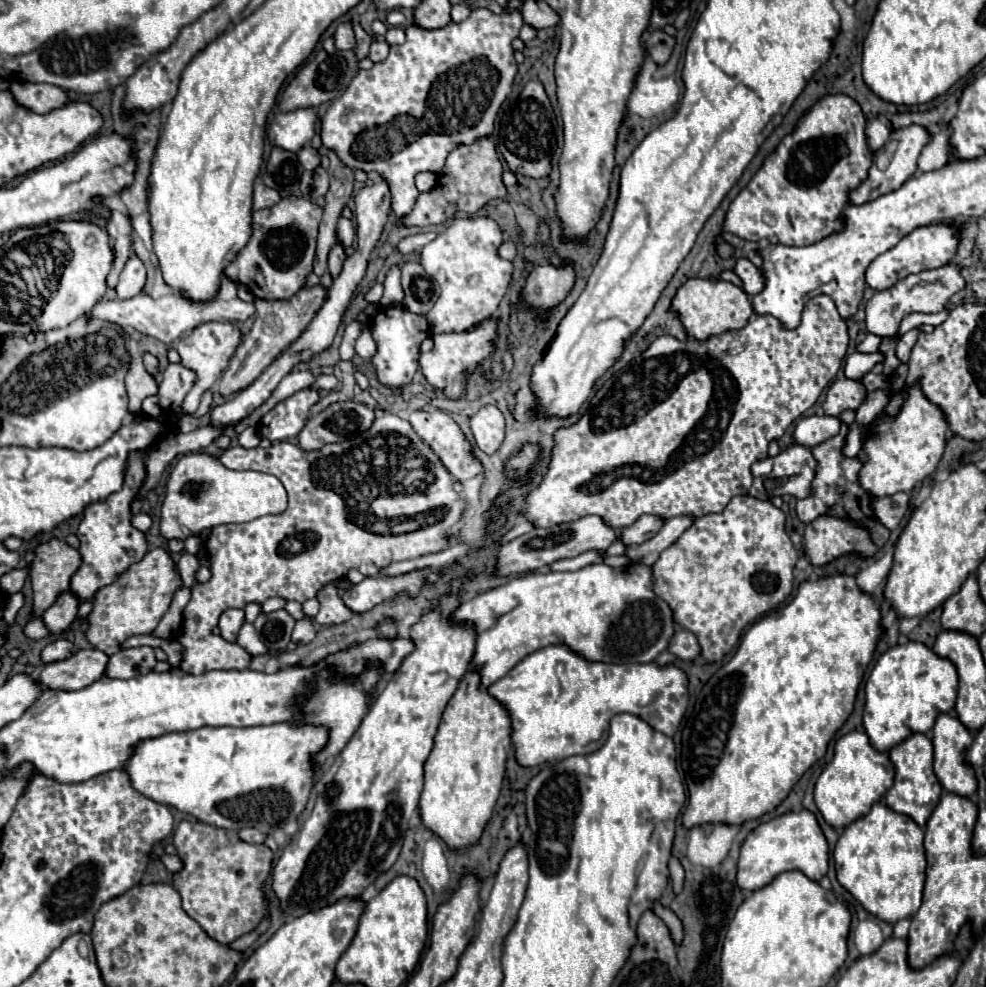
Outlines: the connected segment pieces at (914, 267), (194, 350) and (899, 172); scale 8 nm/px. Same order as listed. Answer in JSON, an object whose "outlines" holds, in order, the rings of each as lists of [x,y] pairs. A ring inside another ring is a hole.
{"outlines":[[[[934,223],[934,225],[918,227],[912,233],[908,233],[906,237],[902,237],[896,247],[878,255],[870,263],[870,267],[866,271],[866,283],[872,289],[882,291],[882,289],[892,287],[896,281],[904,279],[910,273],[920,273],[924,269],[936,269],[936,267],[942,267],[942,265],[950,265],[952,259],[956,257],[958,243],[960,243],[960,229],[956,225]]],[[[220,321],[202,323],[202,325],[194,327],[192,333],[188,333],[186,337],[180,339],[176,349],[178,349],[180,357],[182,357],[182,365],[196,371],[196,375],[198,375],[196,385],[188,391],[188,395],[184,397],[184,401],[180,405],[180,409],[184,413],[188,413],[188,415],[196,413],[198,403],[200,403],[200,395],[216,383],[216,379],[226,369],[226,365],[230,363],[230,357],[234,357],[234,349],[238,349],[240,343],[242,343],[242,331],[234,323],[228,323],[228,321],[224,321],[224,323],[220,323]]],[[[910,125],[910,127],[894,129],[894,131],[890,133],[890,139],[896,141],[896,149],[894,149],[894,153],[892,153],[890,165],[888,165],[884,171],[878,171],[876,165],[872,165],[870,171],[868,171],[868,179],[862,181],[860,187],[856,187],[856,189],[852,189],[852,191],[848,193],[848,203],[850,203],[850,205],[864,205],[866,201],[874,201],[874,199],[880,197],[880,195],[886,195],[886,193],[896,191],[896,189],[916,171],[916,159],[918,159],[920,151],[924,149],[924,145],[930,141],[928,131],[926,131],[924,127],[920,127],[920,125]]]]}

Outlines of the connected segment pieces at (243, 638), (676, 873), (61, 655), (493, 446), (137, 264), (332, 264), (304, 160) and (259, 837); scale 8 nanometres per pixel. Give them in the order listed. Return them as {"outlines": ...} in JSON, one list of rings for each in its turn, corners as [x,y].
{"outlines":[[[[244,623],[244,625],[242,625],[242,629],[240,629],[240,633],[238,633],[238,641],[236,641],[236,643],[238,643],[240,647],[244,647],[252,657],[268,653],[266,645],[260,641],[260,637],[258,637],[258,633],[256,633],[256,629],[254,629],[254,625],[252,625],[252,623]]],[[[674,856],[670,858],[668,866],[672,888],[674,893],[677,895],[682,891],[685,872],[680,861]]],[[[58,639],[54,643],[50,643],[44,651],[42,651],[42,661],[44,663],[52,663],[52,661],[62,661],[66,657],[72,655],[72,645],[66,639]]],[[[484,405],[472,419],[470,429],[474,433],[478,449],[492,455],[504,441],[504,417],[494,405]]],[[[132,255],[124,267],[124,271],[120,273],[120,281],[116,285],[116,293],[118,299],[130,299],[136,297],[138,293],[142,293],[142,287],[146,283],[146,269],[144,263]]],[[[336,243],[328,255],[328,273],[332,277],[338,277],[338,273],[342,271],[342,263],[344,263],[346,255],[344,255],[344,249],[340,243]]],[[[304,147],[302,151],[298,151],[298,161],[300,165],[320,165],[320,153],[312,147]]],[[[254,827],[238,831],[238,837],[240,837],[240,841],[246,841],[246,843],[264,843],[264,839],[266,839],[266,835]]]]}

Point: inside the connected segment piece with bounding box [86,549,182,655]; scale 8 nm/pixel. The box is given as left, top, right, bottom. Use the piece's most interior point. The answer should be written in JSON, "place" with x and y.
{"place":[134,604]}

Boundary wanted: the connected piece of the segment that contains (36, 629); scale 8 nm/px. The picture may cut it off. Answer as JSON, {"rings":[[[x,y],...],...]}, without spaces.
{"rings":[[[52,539],[50,543],[46,545],[40,545],[34,553],[34,561],[32,561],[32,569],[30,569],[30,581],[32,581],[32,589],[34,589],[34,605],[32,605],[32,617],[28,619],[28,623],[24,625],[24,635],[30,637],[30,639],[42,639],[48,635],[48,629],[44,625],[40,625],[40,619],[42,619],[42,613],[54,605],[54,601],[64,593],[68,591],[70,587],[70,579],[72,575],[78,571],[82,563],[82,557],[76,549],[68,547],[66,541],[60,541],[60,539]]]}

